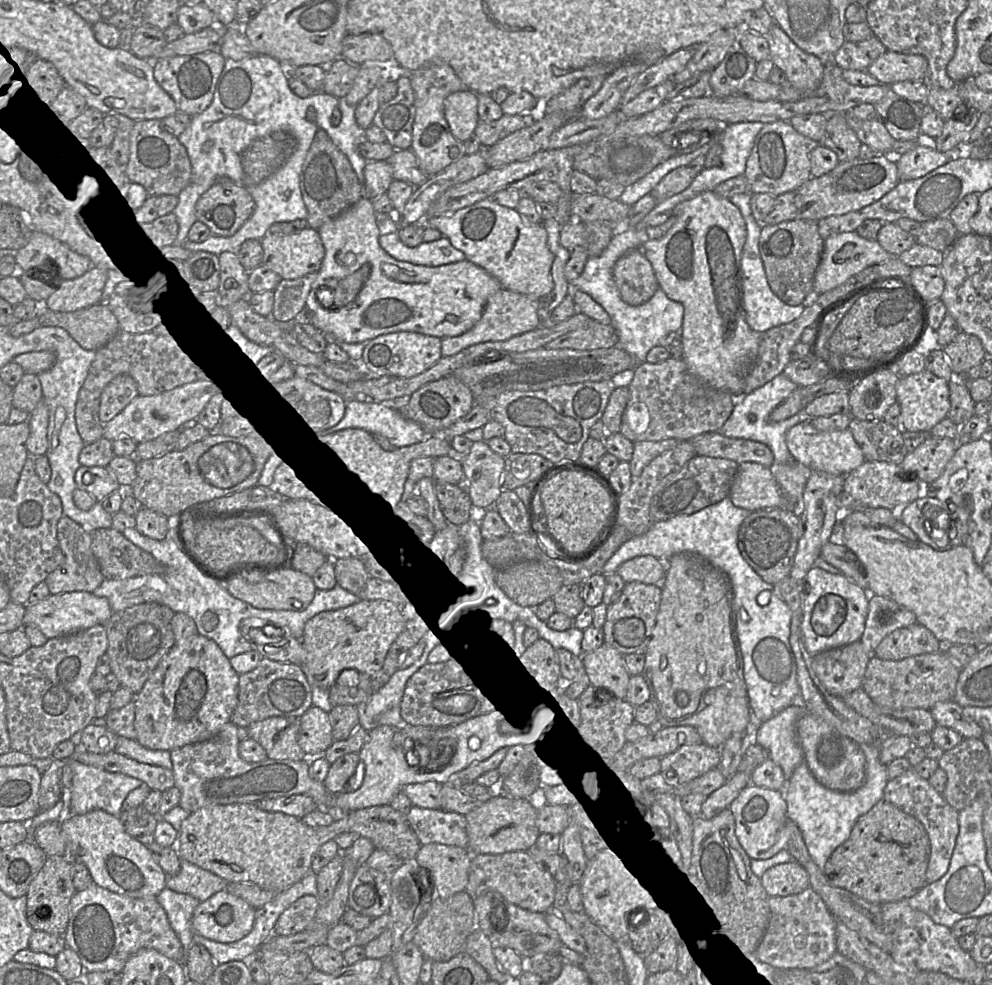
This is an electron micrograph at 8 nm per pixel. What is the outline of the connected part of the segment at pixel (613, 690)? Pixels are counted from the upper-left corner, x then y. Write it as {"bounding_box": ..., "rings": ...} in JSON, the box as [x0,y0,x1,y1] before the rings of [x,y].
{"bounding_box":[581,644,631,700],"rings":[[[603,644],[596,650],[583,653],[581,658],[589,684],[604,688],[610,697],[625,700],[631,675],[628,673],[624,655]]]}

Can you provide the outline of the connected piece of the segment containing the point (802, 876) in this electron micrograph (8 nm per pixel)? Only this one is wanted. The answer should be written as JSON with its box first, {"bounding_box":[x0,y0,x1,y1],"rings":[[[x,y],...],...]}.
{"bounding_box":[761,860,810,897],"rings":[[[795,860],[769,868],[761,882],[768,896],[786,897],[810,887],[809,874]]]}

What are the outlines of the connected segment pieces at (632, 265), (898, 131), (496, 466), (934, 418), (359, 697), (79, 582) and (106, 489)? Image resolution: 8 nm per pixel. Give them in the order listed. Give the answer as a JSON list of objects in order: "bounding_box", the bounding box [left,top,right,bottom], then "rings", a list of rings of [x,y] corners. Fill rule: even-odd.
[{"bounding_box":[613,249,659,306],"rings":[[[641,249],[631,250],[616,261],[613,278],[622,300],[632,306],[647,302],[659,288],[653,267]]]},{"bounding_box":[873,92,923,141],"rings":[[[893,92],[873,104],[876,120],[883,123],[895,140],[922,141],[923,104],[912,102]]]},{"bounding_box":[458,441,504,512],"rings":[[[486,441],[473,442],[465,456],[458,456],[464,472],[463,488],[475,512],[492,508],[501,490],[504,458],[494,453]]]},{"bounding_box":[896,369,950,432],"rings":[[[924,369],[909,376],[902,376],[896,387],[897,402],[901,407],[900,428],[903,431],[929,432],[948,416],[950,410],[948,381]]]},{"bounding_box":[329,669,373,707],"rings":[[[346,669],[329,689],[329,701],[333,707],[364,705],[373,693],[371,676],[354,669]]]},{"bounding_box":[45,516,103,595],"rings":[[[62,516],[57,524],[57,539],[65,556],[65,561],[52,571],[45,579],[51,595],[64,594],[67,592],[93,592],[103,582],[99,564],[92,552],[91,533],[85,531],[81,525],[67,516]]]},{"bounding_box":[75,465,123,502],"rings":[[[81,465],[75,473],[75,483],[77,488],[87,491],[98,502],[123,489],[107,467]]]}]

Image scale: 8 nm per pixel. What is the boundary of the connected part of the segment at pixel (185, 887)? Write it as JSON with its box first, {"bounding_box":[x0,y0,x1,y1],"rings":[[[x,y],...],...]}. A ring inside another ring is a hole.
{"bounding_box":[166,859,229,902],"rings":[[[181,859],[180,870],[175,875],[167,875],[166,888],[189,894],[203,902],[215,893],[226,890],[229,883],[216,874]]]}

